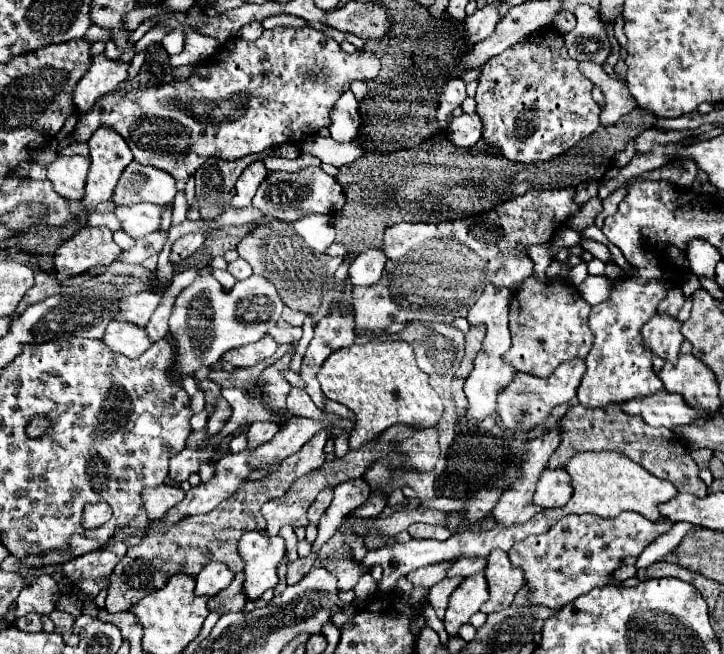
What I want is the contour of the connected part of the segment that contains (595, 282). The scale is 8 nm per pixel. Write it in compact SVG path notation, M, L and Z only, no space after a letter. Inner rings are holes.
M588 275L580 287L578 287L578 293L584 297L584 301L588 303L602 303L608 299L608 293L610 293L610 283L606 277L594 277L594 275Z

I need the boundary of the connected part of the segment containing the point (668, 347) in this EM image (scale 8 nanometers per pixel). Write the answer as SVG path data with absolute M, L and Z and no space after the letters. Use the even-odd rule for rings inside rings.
M654 315L644 327L642 327L642 341L644 349L652 351L654 355L662 357L668 363L674 363L680 353L680 345L684 341L684 335L680 333L680 321L668 317L668 315Z

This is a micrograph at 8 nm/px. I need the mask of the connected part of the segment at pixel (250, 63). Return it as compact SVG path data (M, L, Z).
M274 27L264 31L256 41L234 37L234 41L224 43L214 57L196 65L192 75L184 81L172 79L160 87L118 89L106 93L96 101L92 111L78 121L72 135L76 141L88 141L100 127L114 129L130 145L132 155L140 165L164 169L174 177L178 191L182 191L186 181L208 157L236 161L282 143L302 143L306 137L316 135L318 129L330 127L330 111L340 99L340 93L348 91L350 83L356 79L374 81L378 71L380 61L372 53L344 53L324 31L312 27Z

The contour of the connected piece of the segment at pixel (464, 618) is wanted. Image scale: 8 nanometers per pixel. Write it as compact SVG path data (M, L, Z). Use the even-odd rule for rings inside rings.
M476 573L452 593L446 617L444 617L444 627L450 637L458 635L458 629L464 623L470 623L470 617L480 611L480 605L488 601L488 585L484 579L484 573Z

